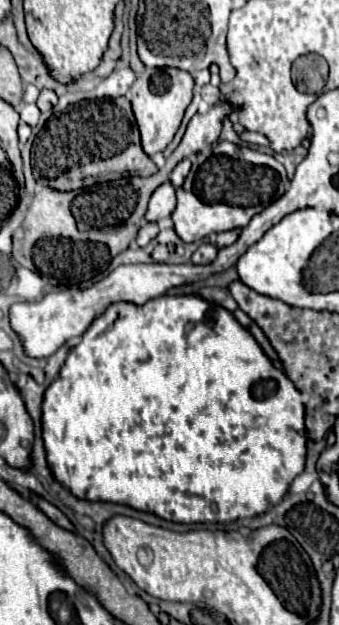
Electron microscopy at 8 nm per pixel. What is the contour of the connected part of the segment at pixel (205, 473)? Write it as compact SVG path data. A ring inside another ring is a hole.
M162 295L162 297L156 297L156 299L150 299L150 303L144 303L144 305L134 305L134 303L126 303L126 301L120 301L120 303L112 303L102 315L98 315L92 325L86 329L86 333L82 335L82 341L70 349L60 373L58 373L58 379L50 383L50 387L44 391L44 399L42 399L42 439L44 439L44 447L46 447L46 461L48 461L48 467L54 475L54 479L66 487L76 499L88 499L88 501L106 501L106 503L118 503L118 505L128 505L136 511L148 511L148 513L154 513L166 521L176 521L176 523L202 523L202 521L218 521L222 517L222 505L226 503L226 521L236 521L238 517L250 517L250 515L258 515L258 513L264 513L268 509L268 503L274 505L278 503L294 477L298 477L302 471L304 471L304 461L306 461L306 427L304 427L304 407L302 407L302 395L298 391L294 391L294 385L286 379L286 375L282 375L280 369L276 369L270 359L266 355L262 355L262 349L258 347L258 343L254 343L254 337L232 317L230 311L218 307L218 305L212 305L212 303L206 303L204 299L196 297L196 295ZM210 317L210 327L212 327L212 333L206 335L204 339L200 339L200 343L194 343L194 339L190 339L190 331L192 327L196 325L202 325L204 319Z

